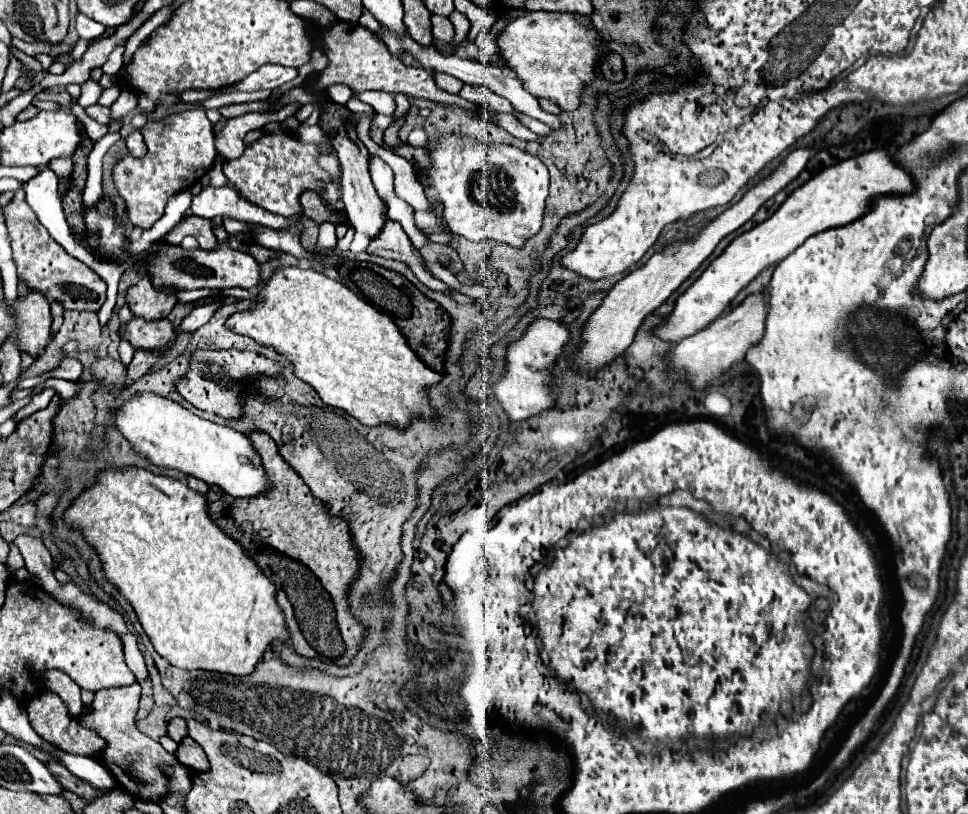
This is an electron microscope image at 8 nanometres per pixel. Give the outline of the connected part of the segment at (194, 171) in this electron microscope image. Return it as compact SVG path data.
M197 106L153 122L149 128L143 130L143 136L149 152L143 158L133 156L121 158L113 168L113 178L117 184L117 192L125 200L131 222L135 226L149 228L163 216L165 204L173 194L187 190L203 174L207 174L217 156L217 150L213 148L215 146L213 124L209 130L205 110Z

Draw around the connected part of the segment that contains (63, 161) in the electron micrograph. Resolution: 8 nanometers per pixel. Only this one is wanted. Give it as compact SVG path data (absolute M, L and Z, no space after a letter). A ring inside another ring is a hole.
M55 158L47 164L47 168L51 168L57 174L57 178L67 178L73 172L73 162L69 158Z

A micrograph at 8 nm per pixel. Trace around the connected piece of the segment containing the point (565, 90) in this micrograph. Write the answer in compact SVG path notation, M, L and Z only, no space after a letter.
M537 10L521 14L511 20L497 38L503 64L535 98L553 100L561 110L575 110L581 88L593 80L599 56L609 50L603 36L597 34L589 22L589 16L563 12Z

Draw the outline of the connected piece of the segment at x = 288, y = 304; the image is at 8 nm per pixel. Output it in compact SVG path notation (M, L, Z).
M299 266L277 268L267 284L263 284L259 290L251 310L231 314L225 326L235 334L249 336L257 344L273 348L285 356L293 366L293 374L311 384L327 406L343 408L365 426L387 422L395 426L407 426L415 416L435 414L427 402L425 388L439 382L441 374L417 360L417 354L405 344L405 338L401 332L397 332L397 326L393 320L389 320L389 316L385 316L385 312L379 312L353 290L317 270Z

